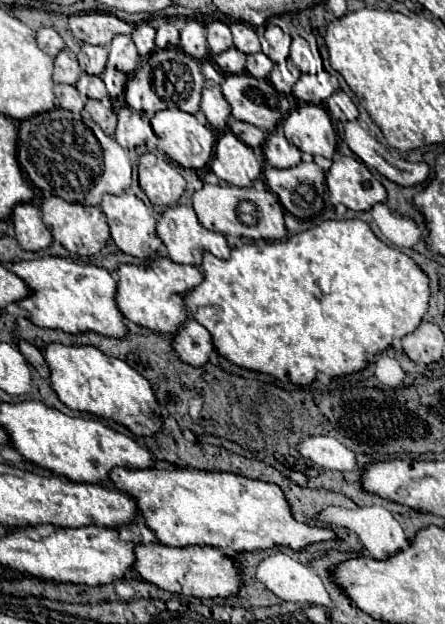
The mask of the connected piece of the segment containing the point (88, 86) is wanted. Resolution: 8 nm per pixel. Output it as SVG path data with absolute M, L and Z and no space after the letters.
M82 74L82 78L76 82L76 88L78 88L86 98L96 98L96 100L102 100L102 102L108 100L106 86L102 84L102 80L100 80L98 76Z

